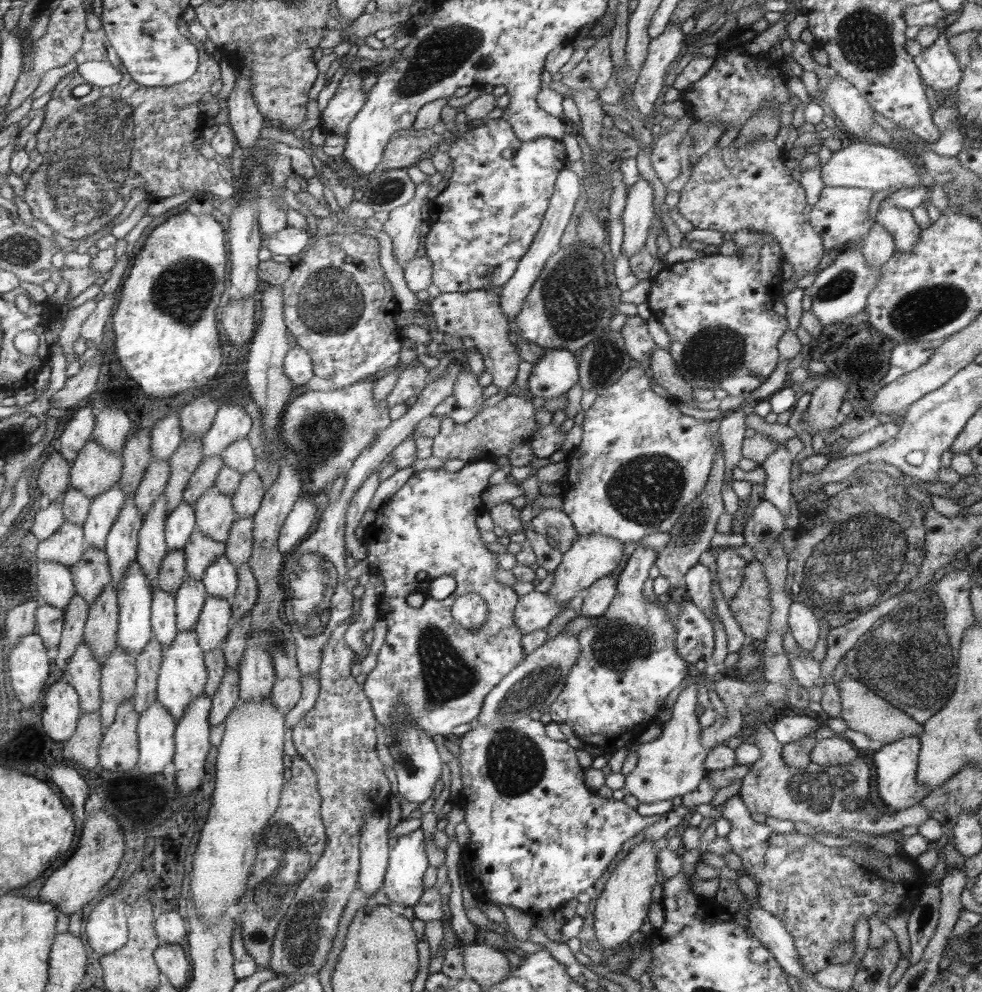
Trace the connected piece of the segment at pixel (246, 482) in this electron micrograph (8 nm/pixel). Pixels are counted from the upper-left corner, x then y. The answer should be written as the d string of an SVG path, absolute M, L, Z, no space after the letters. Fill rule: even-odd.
M254 469L241 475L240 484L231 496L239 518L246 518L255 514L262 504L265 491L266 488L263 486L262 479Z

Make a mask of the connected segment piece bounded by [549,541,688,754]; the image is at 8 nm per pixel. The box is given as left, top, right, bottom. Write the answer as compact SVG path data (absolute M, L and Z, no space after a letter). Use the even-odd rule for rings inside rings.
M640 541L636 546L619 575L610 607L597 618L596 624L582 629L578 634L580 656L572 666L572 672L568 674L557 702L552 703L549 708L552 722L568 724L581 745L600 747L606 754L613 754L621 748L630 748L654 720L658 710L664 707L668 694L678 688L688 674L688 662L677 652L677 629L672 626L671 616L666 614L664 608L648 602L642 592L648 570L656 563L656 549L644 547Z

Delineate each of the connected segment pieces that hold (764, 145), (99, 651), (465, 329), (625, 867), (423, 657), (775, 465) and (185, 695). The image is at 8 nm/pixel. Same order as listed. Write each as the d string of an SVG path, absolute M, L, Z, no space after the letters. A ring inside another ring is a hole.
M762 139L756 143L746 143L744 147L735 146L736 140L726 148L715 145L700 158L697 164L692 165L688 183L680 191L678 211L682 217L694 225L694 228L702 230L714 230L721 233L734 233L739 230L770 233L780 242L786 262L792 264L794 276L803 278L822 262L822 256L825 254L824 242L821 235L810 224L808 217L803 216L803 211L809 206L805 187L790 176L790 170L786 168L784 158L780 154L770 154L772 141L774 139Z
M111 584L105 586L102 594L89 604L84 642L93 648L100 664L116 649L116 626L120 626L120 609L116 587Z
M473 290L468 292L441 292L428 301L428 310L432 312L435 334L438 336L468 336L472 338L475 348L484 356L486 368L493 376L493 384L506 390L512 386L518 364L522 362L518 349L510 341L510 318L500 310L500 295L490 290Z
M662 840L642 841L624 855L606 881L603 895L596 900L594 908L594 934L604 953L618 950L644 924L652 902L652 888L658 884L657 854L662 847Z
M477 460L468 462L457 472L449 472L442 467L414 471L405 484L376 510L376 519L364 529L363 541L369 568L380 574L384 581L385 590L379 596L379 608L382 619L388 624L388 633L378 652L378 664L368 674L363 687L376 713L377 722L384 726L389 741L395 736L395 708L401 704L405 704L411 722L430 735L447 736L452 728L460 724L475 723L484 698L526 657L524 635L518 631L515 620L520 597L512 587L496 580L498 553L486 548L476 526L478 514L485 512L482 492L498 468L495 460ZM444 575L456 581L456 590L448 598L436 600L429 595L429 586L432 580ZM416 592L424 594L425 601L420 608L413 609L406 603L406 597ZM470 592L479 594L489 608L486 616L489 621L482 630L466 630L453 618L454 601Z
M779 446L760 466L766 471L763 498L774 504L785 516L792 510L792 492L790 491L790 470L795 455L784 446Z
M179 631L170 649L164 652L164 661L161 663L162 674L157 679L157 701L166 707L166 710L179 721L185 716L190 702L205 694L207 682L206 664L203 660L201 642L197 631Z

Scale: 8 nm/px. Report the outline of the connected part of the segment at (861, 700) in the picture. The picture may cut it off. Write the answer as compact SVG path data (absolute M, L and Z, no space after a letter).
M845 674L840 680L838 689L841 697L839 717L847 722L850 729L862 732L870 738L872 741L870 749L878 751L882 746L890 745L904 737L919 737L924 732L923 723L919 723L912 715L906 714L906 711L894 706L890 701L882 699L877 692L866 687L866 684L854 679L854 676Z

